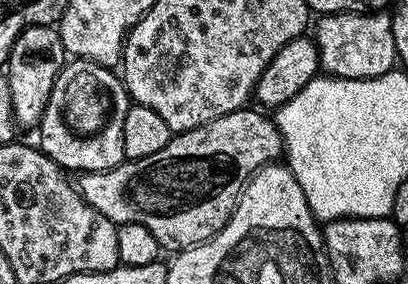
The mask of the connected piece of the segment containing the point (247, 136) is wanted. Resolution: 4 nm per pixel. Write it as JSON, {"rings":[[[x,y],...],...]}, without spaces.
{"rings":[[[252,109],[235,110],[226,116],[218,116],[218,120],[210,120],[210,124],[177,133],[168,141],[166,148],[162,148],[162,152],[154,152],[154,156],[133,162],[125,160],[112,170],[81,173],[80,182],[78,178],[80,195],[90,208],[102,212],[102,216],[120,226],[142,224],[150,228],[150,234],[165,251],[179,252],[189,250],[191,246],[200,246],[210,241],[228,223],[248,181],[262,167],[275,163],[279,159],[276,157],[281,157],[284,137],[275,121],[267,113]]]}

